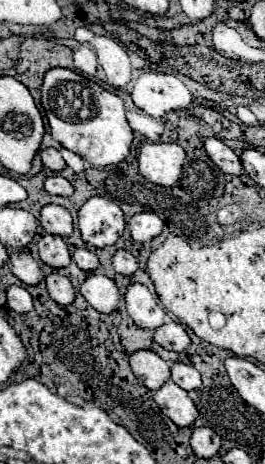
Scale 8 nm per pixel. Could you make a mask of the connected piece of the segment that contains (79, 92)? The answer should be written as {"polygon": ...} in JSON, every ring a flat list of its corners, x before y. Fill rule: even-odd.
{"polygon":[[55,67,43,79,41,105,51,125,51,137,91,165,117,165,129,155,133,131,125,119,125,107,119,95,105,91,71,69]]}

